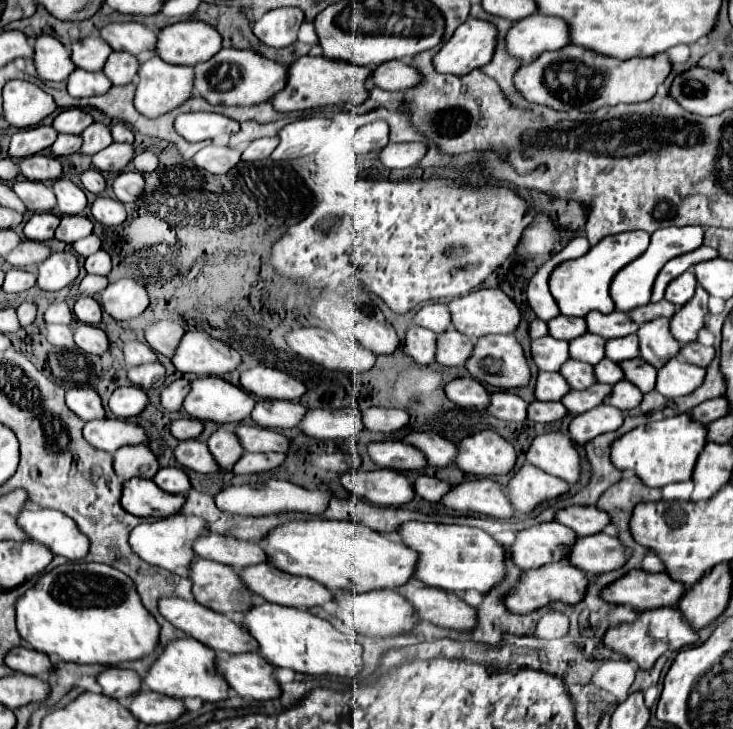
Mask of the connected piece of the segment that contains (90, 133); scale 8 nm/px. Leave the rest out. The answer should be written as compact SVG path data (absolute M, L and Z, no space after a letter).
M92 123L90 127L84 129L84 133L80 137L82 137L80 153L84 153L84 155L94 155L112 143L108 127L102 123Z

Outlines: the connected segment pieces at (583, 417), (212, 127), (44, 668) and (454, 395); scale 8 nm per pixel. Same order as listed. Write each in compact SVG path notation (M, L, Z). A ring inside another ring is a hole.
M602 403L596 409L590 409L586 413L576 415L570 421L568 431L570 431L570 437L574 443L584 445L586 441L594 439L600 433L618 429L622 425L622 421L624 421L624 413L620 409Z
M180 113L174 121L174 129L186 141L206 141L222 133L236 133L240 123L220 113Z
M26 647L10 649L4 657L4 663L10 669L26 673L26 675L40 675L40 673L48 673L48 669L52 669L48 655L34 651L34 649L26 649Z
M458 377L444 385L444 393L450 401L460 407L478 407L484 409L488 405L486 387L472 377Z

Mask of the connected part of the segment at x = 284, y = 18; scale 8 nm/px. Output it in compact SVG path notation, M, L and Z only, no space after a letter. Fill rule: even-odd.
M274 9L264 13L252 27L254 35L268 47L288 47L298 39L298 29L304 21L300 9Z

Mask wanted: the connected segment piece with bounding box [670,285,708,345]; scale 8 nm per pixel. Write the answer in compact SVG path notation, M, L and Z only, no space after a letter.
M698 285L694 297L682 305L674 317L670 319L670 333L676 337L680 345L694 341L696 331L704 327L704 317L708 313L708 293Z

